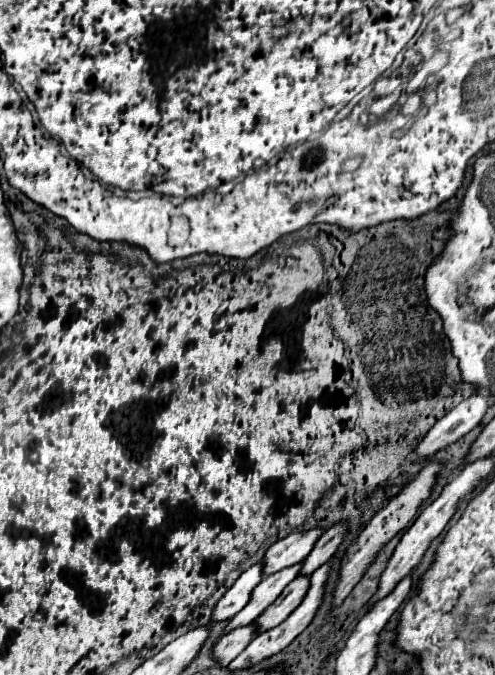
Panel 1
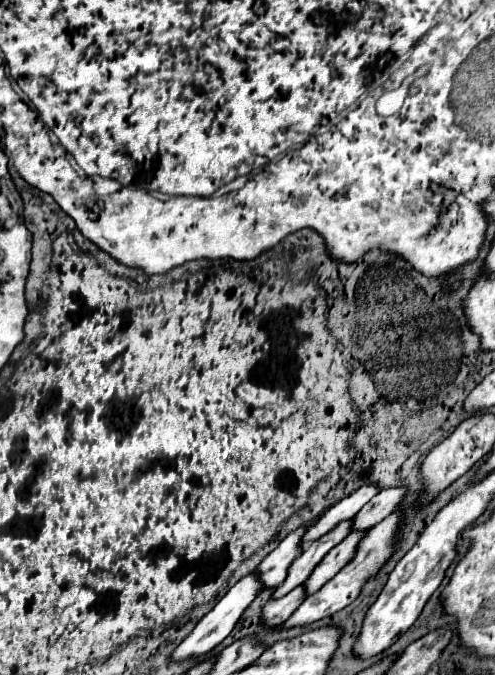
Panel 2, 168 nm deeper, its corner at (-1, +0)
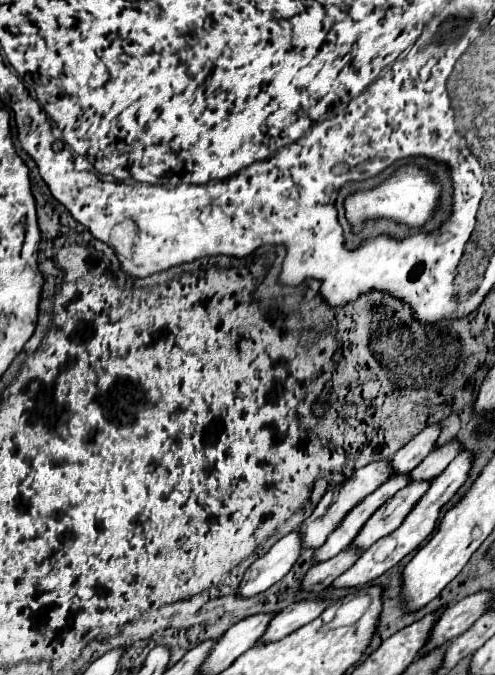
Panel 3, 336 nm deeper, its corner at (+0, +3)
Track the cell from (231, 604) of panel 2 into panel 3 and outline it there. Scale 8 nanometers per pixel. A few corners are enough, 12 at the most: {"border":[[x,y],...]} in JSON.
{"border":[[286,534],[248,568],[238,592],[254,596],[282,580],[304,548]]}

